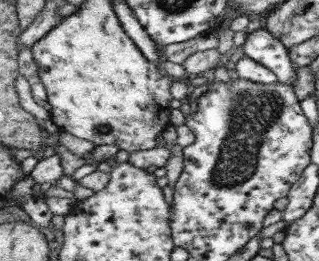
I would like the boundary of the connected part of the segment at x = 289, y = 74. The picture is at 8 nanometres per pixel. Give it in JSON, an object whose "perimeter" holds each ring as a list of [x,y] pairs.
{"perimeter":[[[258,28],[245,35],[242,44],[244,56],[262,64],[284,85],[294,82],[296,74],[288,57],[287,49],[265,29]]]}

